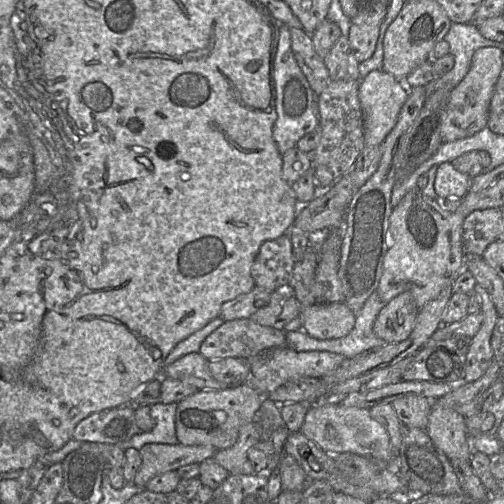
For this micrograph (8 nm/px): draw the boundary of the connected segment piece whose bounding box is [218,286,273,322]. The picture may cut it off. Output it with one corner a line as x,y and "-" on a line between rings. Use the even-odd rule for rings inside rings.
254,286
250,292
224,303
218,317
224,322
250,318
253,313
269,302
272,293
262,287

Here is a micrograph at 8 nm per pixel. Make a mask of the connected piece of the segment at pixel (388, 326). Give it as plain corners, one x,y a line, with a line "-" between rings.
403,292
383,306
374,322
373,332
387,343
402,342
412,332
418,312
412,295

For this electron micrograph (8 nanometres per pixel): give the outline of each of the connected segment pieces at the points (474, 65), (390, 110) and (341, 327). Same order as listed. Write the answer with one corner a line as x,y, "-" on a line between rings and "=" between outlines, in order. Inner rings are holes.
494,46
482,47
474,52
467,75
449,94
441,124
444,143
469,137
488,126
490,102
502,70
502,54
503,51
=
382,69
369,72
359,85
366,146
381,145
395,126
408,97
406,79
399,81
=
342,302
314,303
302,308
300,317
301,330
319,340
344,337
355,324
355,314

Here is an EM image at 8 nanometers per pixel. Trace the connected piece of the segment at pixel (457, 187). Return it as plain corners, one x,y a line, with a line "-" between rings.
444,162
437,167
434,189
440,198
462,199
469,191
472,178
458,171
452,162

